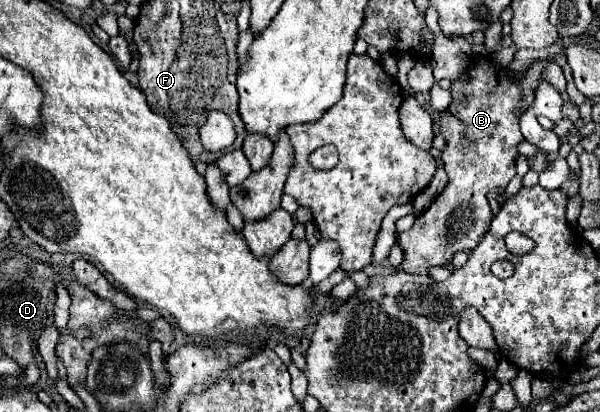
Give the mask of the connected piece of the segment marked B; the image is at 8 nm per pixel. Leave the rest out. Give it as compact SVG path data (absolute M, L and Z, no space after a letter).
M477 58L477 64L471 64L457 80L451 82L451 104L445 112L439 114L439 132L445 138L445 148L441 152L441 158L445 162L445 172L449 176L449 184L433 200L433 204L427 208L427 212L419 214L415 218L415 224L409 232L401 232L397 236L397 244L405 254L405 260L401 262L401 270L407 274L421 274L429 276L429 268L435 266L449 266L453 256L457 252L469 252L473 250L485 232L489 230L489 224L493 220L487 194L493 188L507 188L509 180L515 176L515 160L519 156L519 144L525 140L519 130L519 106L523 100L523 82L525 76L515 76L509 68L497 66L491 58Z

